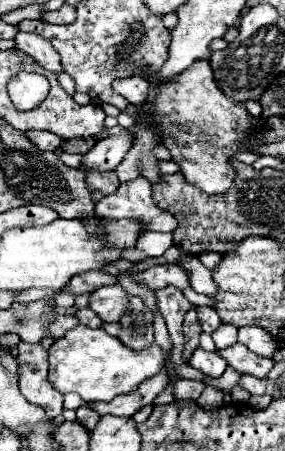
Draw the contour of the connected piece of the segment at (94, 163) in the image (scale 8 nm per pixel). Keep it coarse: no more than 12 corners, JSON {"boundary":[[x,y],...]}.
{"boundary":[[133,132],[97,140],[81,168],[117,168],[133,144]]}

